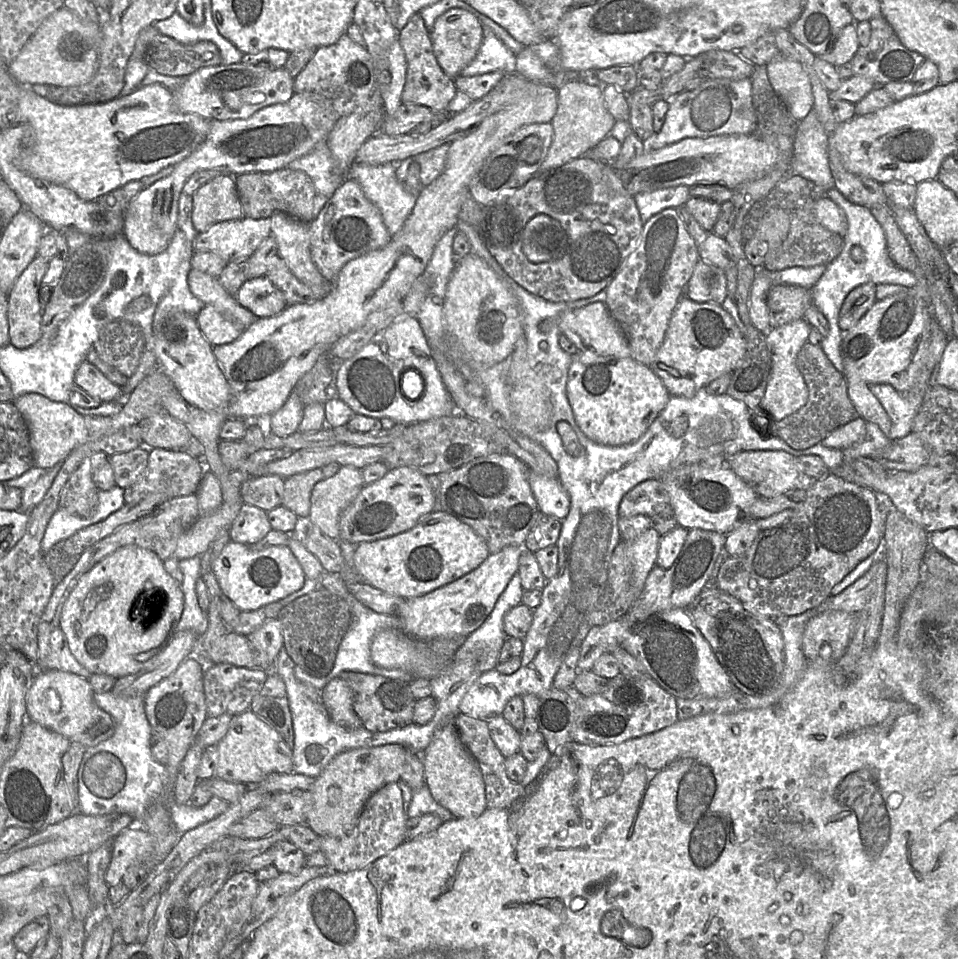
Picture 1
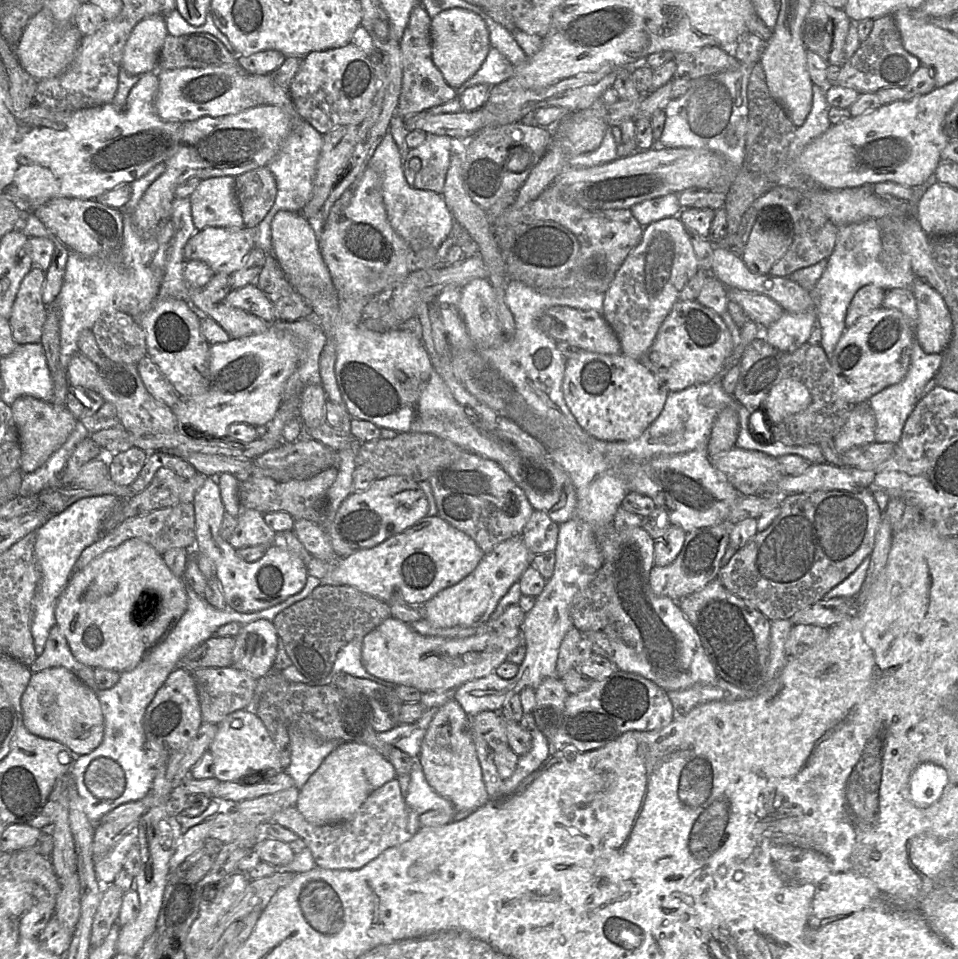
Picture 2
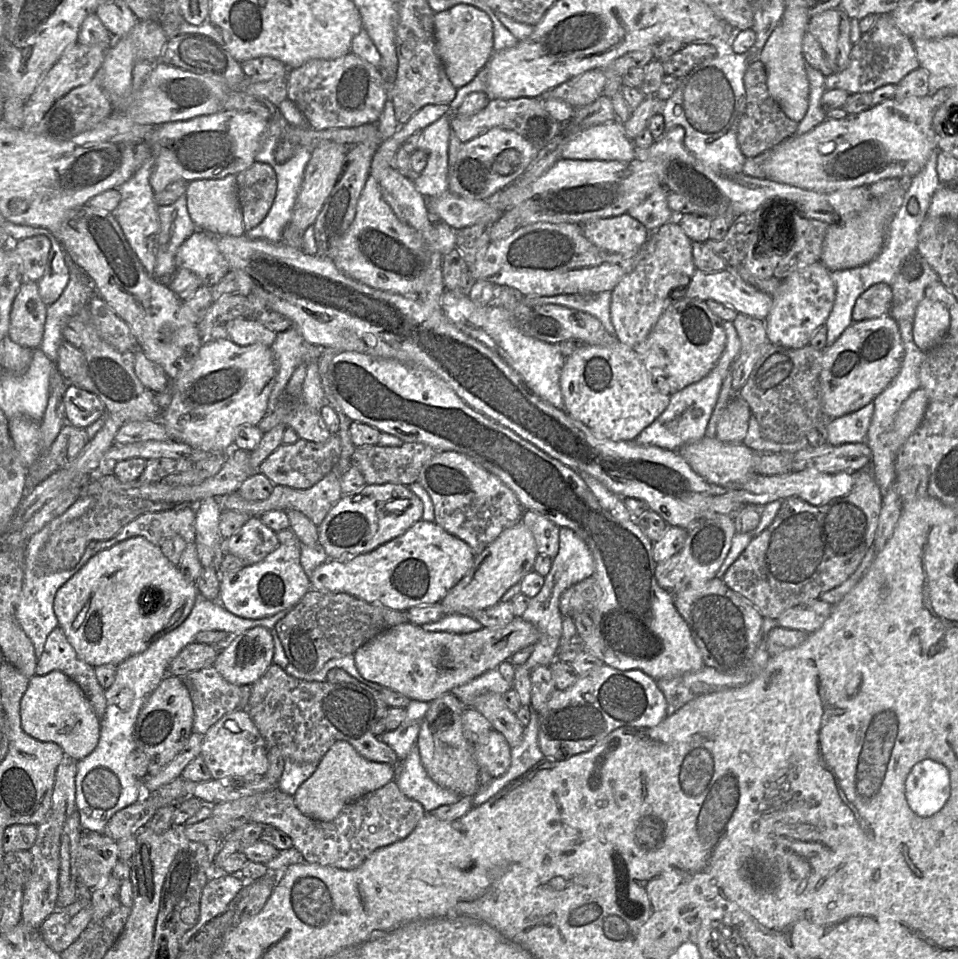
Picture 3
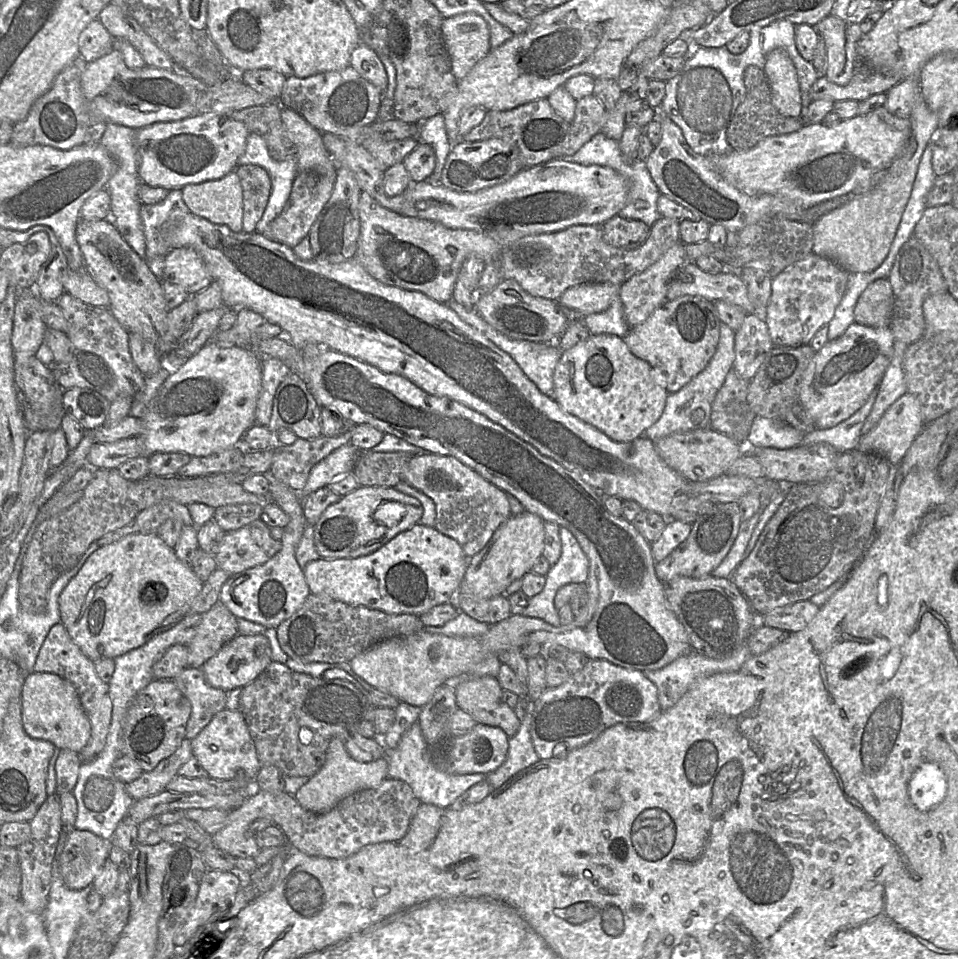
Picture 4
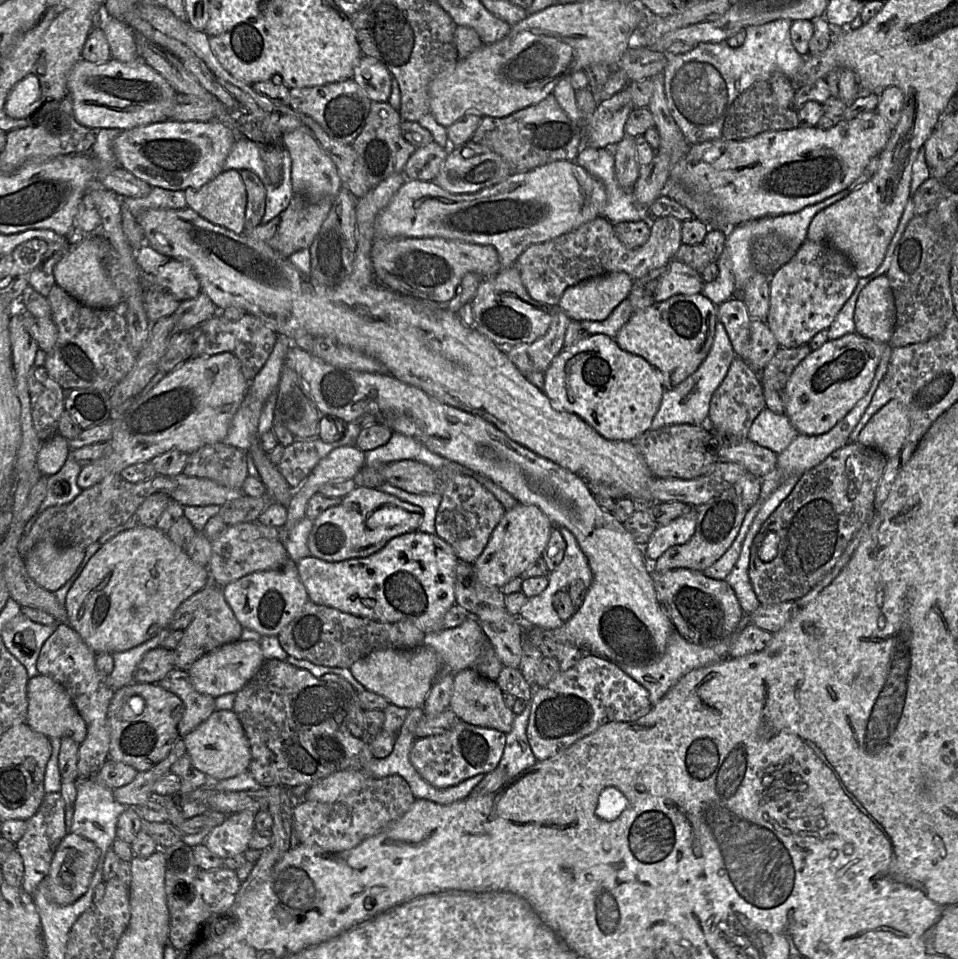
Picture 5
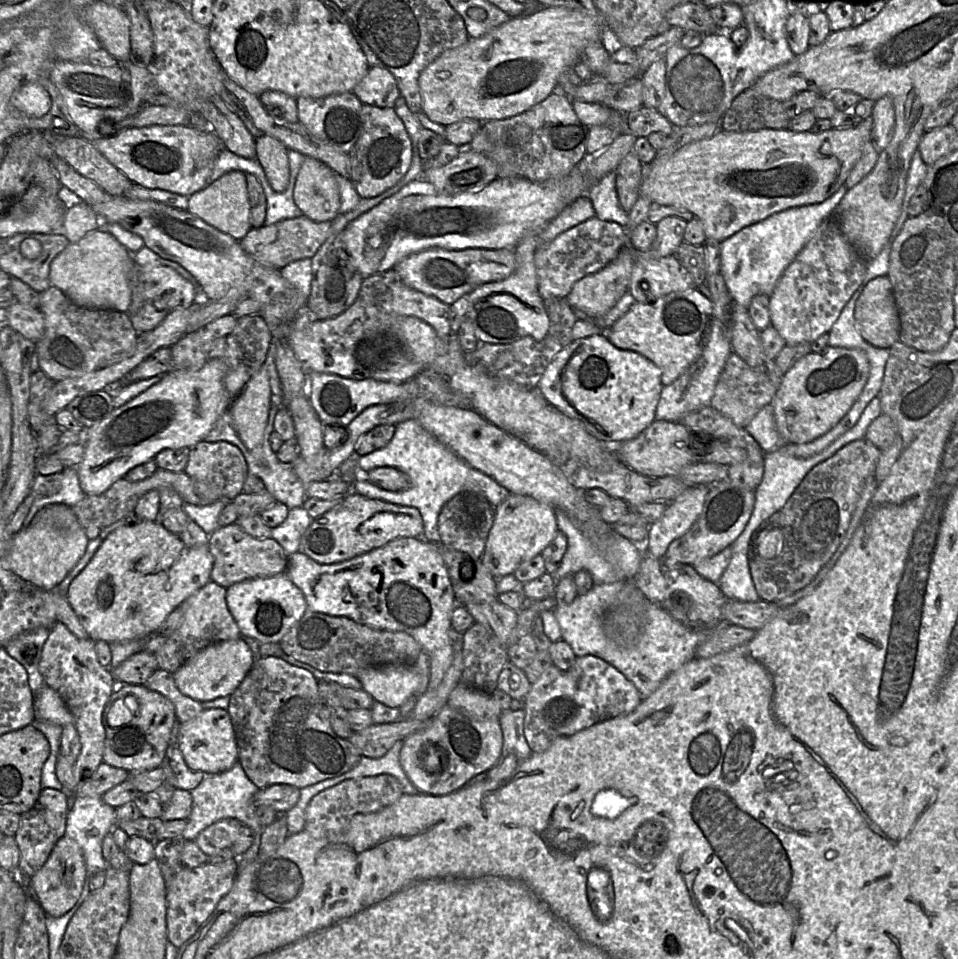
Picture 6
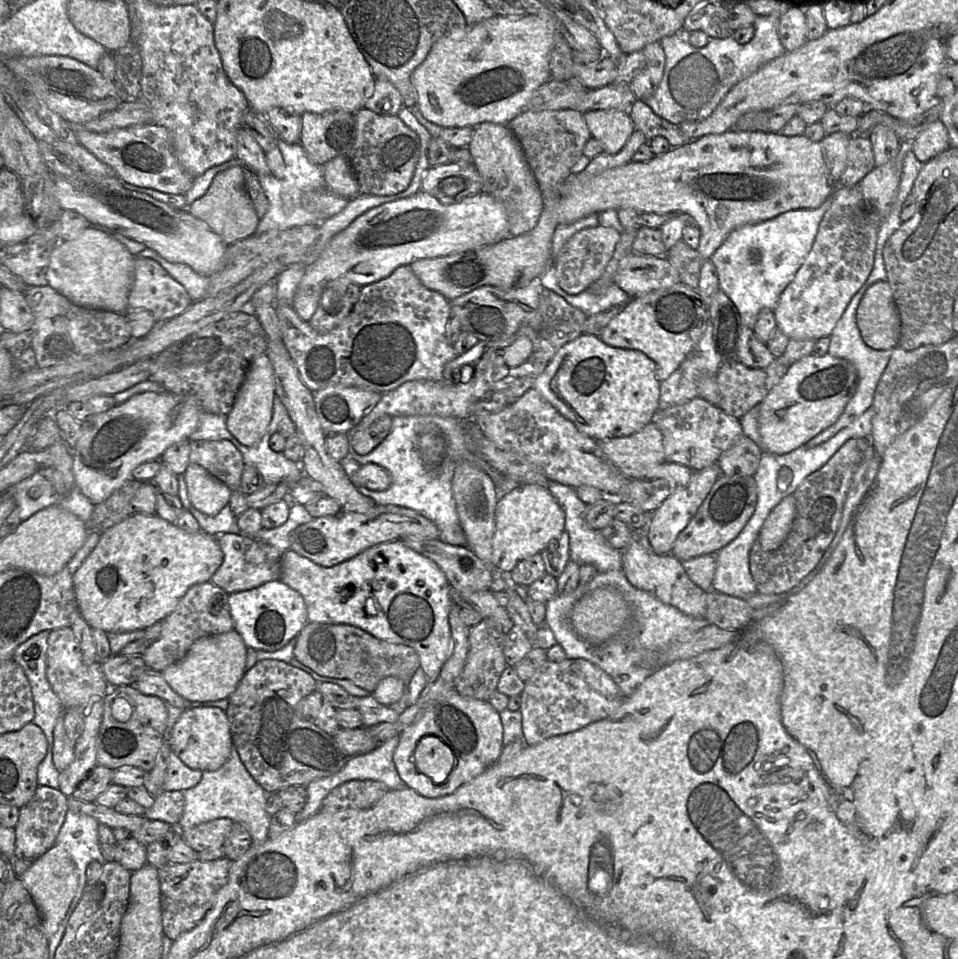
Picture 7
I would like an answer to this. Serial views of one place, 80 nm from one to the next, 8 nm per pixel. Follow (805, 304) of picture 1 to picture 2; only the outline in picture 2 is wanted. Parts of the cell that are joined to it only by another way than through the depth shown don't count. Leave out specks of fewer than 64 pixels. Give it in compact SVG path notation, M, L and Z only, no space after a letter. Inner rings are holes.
M727 288L728 301L737 303L747 316L762 328L768 328L785 313L785 310L766 295L739 288Z

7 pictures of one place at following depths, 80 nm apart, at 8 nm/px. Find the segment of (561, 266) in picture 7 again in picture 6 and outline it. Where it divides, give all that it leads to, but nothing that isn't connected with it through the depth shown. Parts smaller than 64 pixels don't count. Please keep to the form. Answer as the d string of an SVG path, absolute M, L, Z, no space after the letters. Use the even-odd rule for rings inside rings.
M596 215L562 232L550 243L538 247L535 252L540 297L544 301L551 298L565 299L576 282L603 269L626 245L634 249L627 230L616 222L600 220Z

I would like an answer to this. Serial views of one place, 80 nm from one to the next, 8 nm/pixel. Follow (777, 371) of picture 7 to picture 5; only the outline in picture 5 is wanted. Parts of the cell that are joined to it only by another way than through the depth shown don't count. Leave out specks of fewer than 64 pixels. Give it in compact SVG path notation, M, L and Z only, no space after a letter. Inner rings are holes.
M736 356L710 402L708 422L717 433L713 437L717 440L721 440L721 437L747 438L753 421L764 408L763 385L758 373Z

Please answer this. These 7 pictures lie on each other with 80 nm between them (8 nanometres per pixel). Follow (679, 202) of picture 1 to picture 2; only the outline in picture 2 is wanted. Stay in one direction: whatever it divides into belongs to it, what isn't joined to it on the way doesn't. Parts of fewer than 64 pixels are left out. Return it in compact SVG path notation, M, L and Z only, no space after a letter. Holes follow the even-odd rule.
M668 193L659 197L642 201L630 208L633 216L645 228L652 222L677 216L682 208L678 193Z

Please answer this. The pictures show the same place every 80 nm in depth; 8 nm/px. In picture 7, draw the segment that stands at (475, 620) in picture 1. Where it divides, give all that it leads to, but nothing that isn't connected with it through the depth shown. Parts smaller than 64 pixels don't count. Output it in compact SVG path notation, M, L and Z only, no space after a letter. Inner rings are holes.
M522 484L498 502L492 540L492 567L500 574L510 573L518 562L541 553L565 528L565 513L547 486Z

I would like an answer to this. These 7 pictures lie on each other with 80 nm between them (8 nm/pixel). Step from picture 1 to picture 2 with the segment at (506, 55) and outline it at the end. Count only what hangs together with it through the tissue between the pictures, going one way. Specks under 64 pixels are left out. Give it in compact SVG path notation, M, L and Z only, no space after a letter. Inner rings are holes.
M491 47L479 70L457 89L457 96L465 89L475 85L495 86L505 81L513 76L514 67L497 49Z

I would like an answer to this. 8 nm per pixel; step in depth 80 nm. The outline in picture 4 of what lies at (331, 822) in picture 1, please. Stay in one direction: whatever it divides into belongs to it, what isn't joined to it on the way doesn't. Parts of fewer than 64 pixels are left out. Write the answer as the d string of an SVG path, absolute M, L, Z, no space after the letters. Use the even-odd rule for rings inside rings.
M339 738L331 740L326 760L320 770L312 776L295 794L295 799L306 810L326 813L341 800L359 791L378 787L388 778L388 763L385 759L364 763L354 760Z

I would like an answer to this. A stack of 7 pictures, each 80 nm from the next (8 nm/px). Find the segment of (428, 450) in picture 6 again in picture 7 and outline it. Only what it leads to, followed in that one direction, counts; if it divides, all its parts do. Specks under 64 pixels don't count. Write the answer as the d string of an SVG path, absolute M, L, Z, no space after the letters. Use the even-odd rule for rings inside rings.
M418 415L392 417L390 433L372 452L366 455L359 455L352 449L350 451L353 459L345 457L340 462L348 477L361 466L369 463L385 468L391 476L391 484L387 489L376 491L366 487L358 487L359 493L373 499L376 504L396 505L418 512L436 524L439 530L438 539L450 545L467 545L467 538L460 524L452 493L452 479L457 464L461 461L470 462L489 475L496 486L503 480L503 475L491 467L475 451L475 447L468 438L462 421L455 417ZM426 432L439 432L446 444L445 457L442 463L434 469L426 467L417 450L417 438Z

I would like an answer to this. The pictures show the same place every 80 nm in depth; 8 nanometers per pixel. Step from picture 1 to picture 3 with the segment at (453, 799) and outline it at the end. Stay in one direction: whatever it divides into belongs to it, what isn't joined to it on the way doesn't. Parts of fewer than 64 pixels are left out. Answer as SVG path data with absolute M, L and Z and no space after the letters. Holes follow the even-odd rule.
M452 692L430 702L419 732L417 746L421 762L429 777L440 787L461 797L474 797L480 790L480 767L476 761L472 738L463 727L464 705Z

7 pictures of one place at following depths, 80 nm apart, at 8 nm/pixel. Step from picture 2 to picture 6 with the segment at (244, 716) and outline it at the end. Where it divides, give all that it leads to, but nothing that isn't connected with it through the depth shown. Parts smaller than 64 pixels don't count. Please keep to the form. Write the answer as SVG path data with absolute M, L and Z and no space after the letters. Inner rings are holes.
M204 709L196 717L181 723L176 746L181 750L190 769L205 774L228 771L238 761L238 746L231 718L226 709Z

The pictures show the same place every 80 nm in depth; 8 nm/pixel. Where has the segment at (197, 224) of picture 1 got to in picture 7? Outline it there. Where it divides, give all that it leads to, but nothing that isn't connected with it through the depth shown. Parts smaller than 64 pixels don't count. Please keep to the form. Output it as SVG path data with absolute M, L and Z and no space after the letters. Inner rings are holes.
M232 166L219 172L203 196L194 200L187 211L205 222L227 245L255 234L259 218L245 187L243 168Z

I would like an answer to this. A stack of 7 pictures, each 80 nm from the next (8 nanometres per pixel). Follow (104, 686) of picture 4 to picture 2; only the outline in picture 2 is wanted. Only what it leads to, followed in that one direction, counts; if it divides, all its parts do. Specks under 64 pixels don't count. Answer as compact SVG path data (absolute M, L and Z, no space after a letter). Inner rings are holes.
M56 625L50 631L43 654L30 666L32 672L40 672L49 668L64 667L78 676L87 686L99 691L94 677L94 669L73 655L67 638L60 626Z

